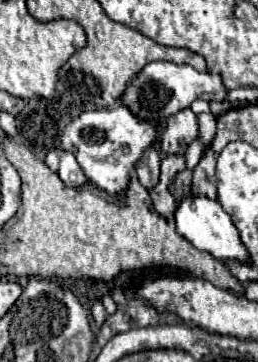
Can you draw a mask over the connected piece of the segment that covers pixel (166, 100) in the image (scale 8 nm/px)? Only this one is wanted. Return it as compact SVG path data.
M151 62L147 64L139 76L129 84L127 92L123 94L123 102L131 112L135 112L143 120L163 120L165 116L177 114L197 98L203 98L207 102L223 102L227 96L227 88L217 74L209 72L197 72L189 64L173 64L173 62Z

